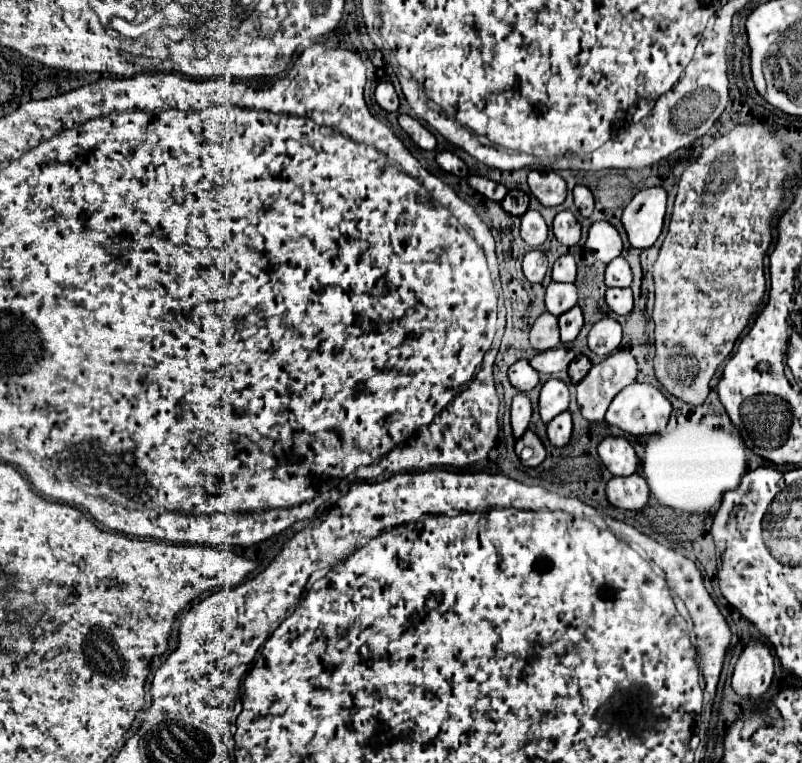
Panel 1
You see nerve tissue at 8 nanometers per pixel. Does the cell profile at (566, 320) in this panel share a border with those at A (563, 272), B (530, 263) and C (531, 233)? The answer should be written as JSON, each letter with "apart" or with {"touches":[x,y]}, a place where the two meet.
{"A":"apart","B":"apart","C":"apart"}

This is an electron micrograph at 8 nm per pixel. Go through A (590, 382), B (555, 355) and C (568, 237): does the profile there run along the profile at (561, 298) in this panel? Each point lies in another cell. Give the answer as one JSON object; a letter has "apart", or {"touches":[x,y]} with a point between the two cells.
{"A":"apart","B":"apart","C":"apart"}

